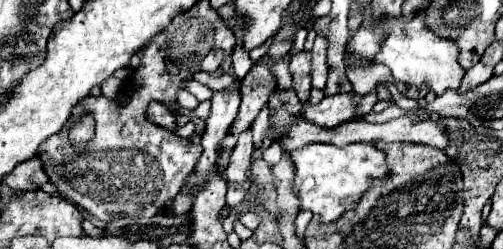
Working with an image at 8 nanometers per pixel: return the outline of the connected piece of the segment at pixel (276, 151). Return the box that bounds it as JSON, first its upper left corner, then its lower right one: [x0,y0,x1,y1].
[262,142,284,164]

